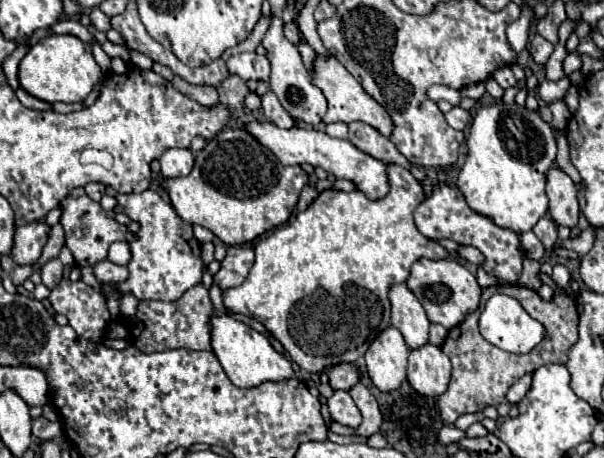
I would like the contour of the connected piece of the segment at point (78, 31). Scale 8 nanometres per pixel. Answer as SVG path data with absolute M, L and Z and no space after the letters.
M65 19L58 21L51 26L50 30L54 34L72 34L73 36L77 36L85 43L96 43L96 38L94 35L76 20Z

